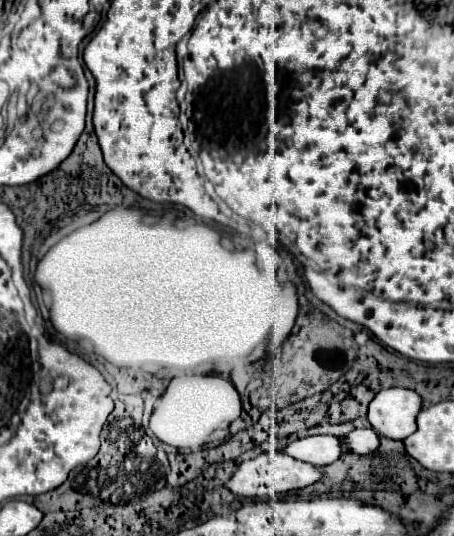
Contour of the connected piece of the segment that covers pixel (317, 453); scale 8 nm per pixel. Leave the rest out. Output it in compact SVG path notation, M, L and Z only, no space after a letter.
M318 435L318 437L306 437L290 443L284 453L292 455L294 459L308 461L314 465L330 465L342 455L342 439L334 435Z

